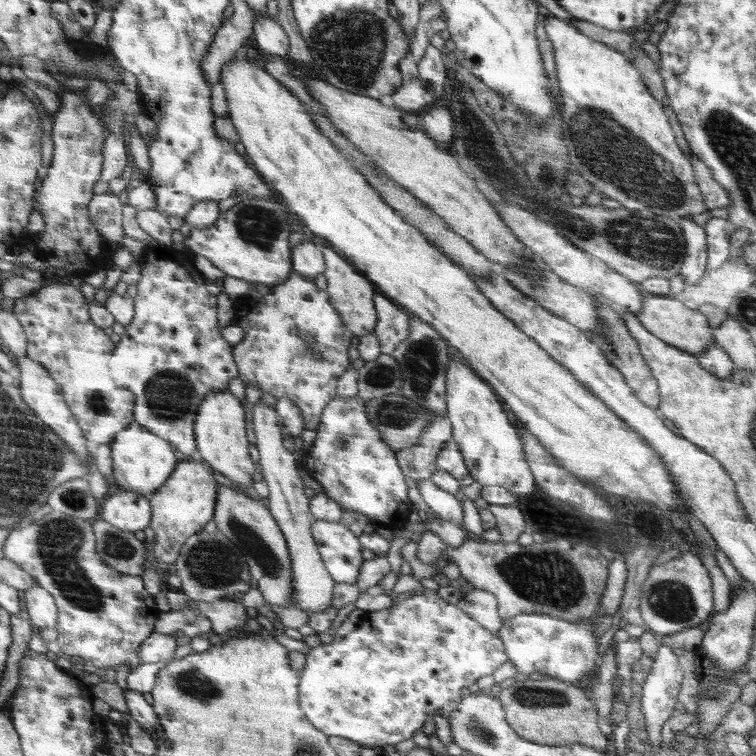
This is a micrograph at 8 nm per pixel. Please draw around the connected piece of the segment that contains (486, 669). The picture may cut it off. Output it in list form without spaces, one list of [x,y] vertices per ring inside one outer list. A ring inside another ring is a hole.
[[[427,591],[423,594],[414,594],[409,598],[400,601],[394,601],[390,608],[380,611],[372,611],[359,621],[357,627],[352,632],[332,641],[330,644],[321,644],[318,647],[310,649],[306,655],[306,665],[302,669],[298,669],[300,678],[301,706],[304,706],[304,714],[310,718],[306,718],[318,728],[318,730],[326,730],[326,734],[330,736],[338,736],[346,738],[352,742],[356,742],[364,747],[385,747],[386,744],[398,744],[402,740],[412,739],[416,734],[416,730],[420,730],[424,726],[426,720],[432,720],[437,712],[446,708],[446,704],[450,704],[452,696],[460,692],[460,688],[474,684],[481,676],[492,675],[492,672],[504,664],[508,660],[502,646],[500,636],[494,636],[492,631],[488,632],[484,626],[476,619],[472,618],[465,611],[454,606],[453,603],[443,599],[437,592]]]

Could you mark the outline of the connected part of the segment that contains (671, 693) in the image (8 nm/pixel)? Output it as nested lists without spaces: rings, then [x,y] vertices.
[[[660,645],[656,656],[653,658],[653,665],[644,684],[644,692],[641,694],[641,709],[644,711],[646,731],[649,732],[650,743],[654,751],[660,749],[661,729],[668,718],[674,714],[674,707],[677,702],[678,692],[682,684],[683,672],[678,668],[679,652],[670,646]]]

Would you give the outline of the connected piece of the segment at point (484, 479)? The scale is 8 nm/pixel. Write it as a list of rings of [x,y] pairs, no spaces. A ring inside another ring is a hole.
[[[455,353],[452,354],[448,366],[447,419],[452,423],[452,439],[461,447],[470,476],[476,482],[485,484],[486,487],[506,487],[518,498],[522,494],[530,494],[536,488],[536,484],[534,484],[533,471],[527,462],[523,442],[520,442],[516,428],[508,420],[492,388],[484,384],[468,366],[454,360],[454,356],[456,356]]]

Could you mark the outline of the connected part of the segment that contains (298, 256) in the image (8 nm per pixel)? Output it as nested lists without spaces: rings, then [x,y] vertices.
[[[300,238],[300,244],[294,248],[293,252],[293,268],[294,273],[310,280],[324,273],[326,266],[322,246],[312,244],[310,240],[302,242]]]

